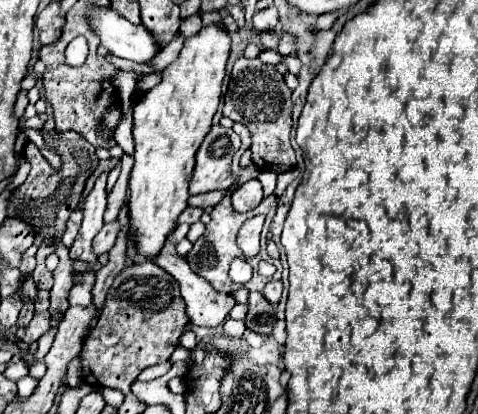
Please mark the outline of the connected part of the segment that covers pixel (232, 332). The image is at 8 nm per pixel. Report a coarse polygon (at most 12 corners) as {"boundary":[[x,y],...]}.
{"boundary":[[229,318],[223,325],[223,335],[241,338],[245,320]]}

